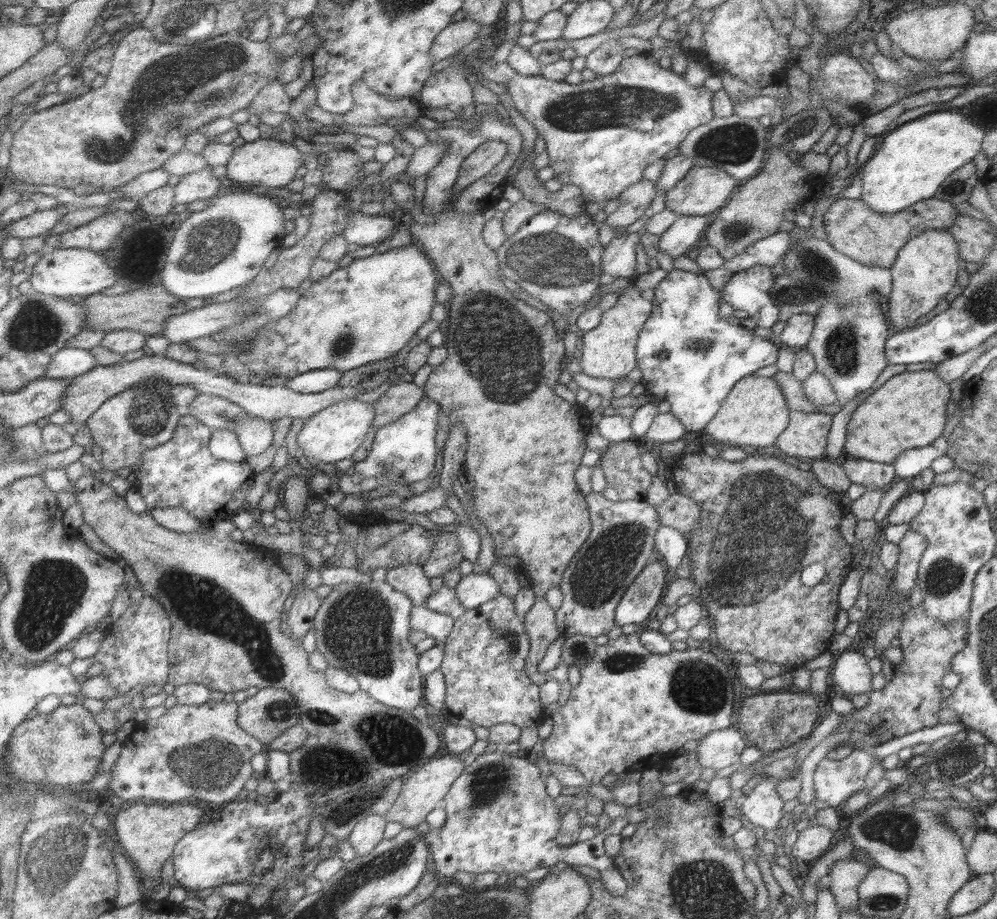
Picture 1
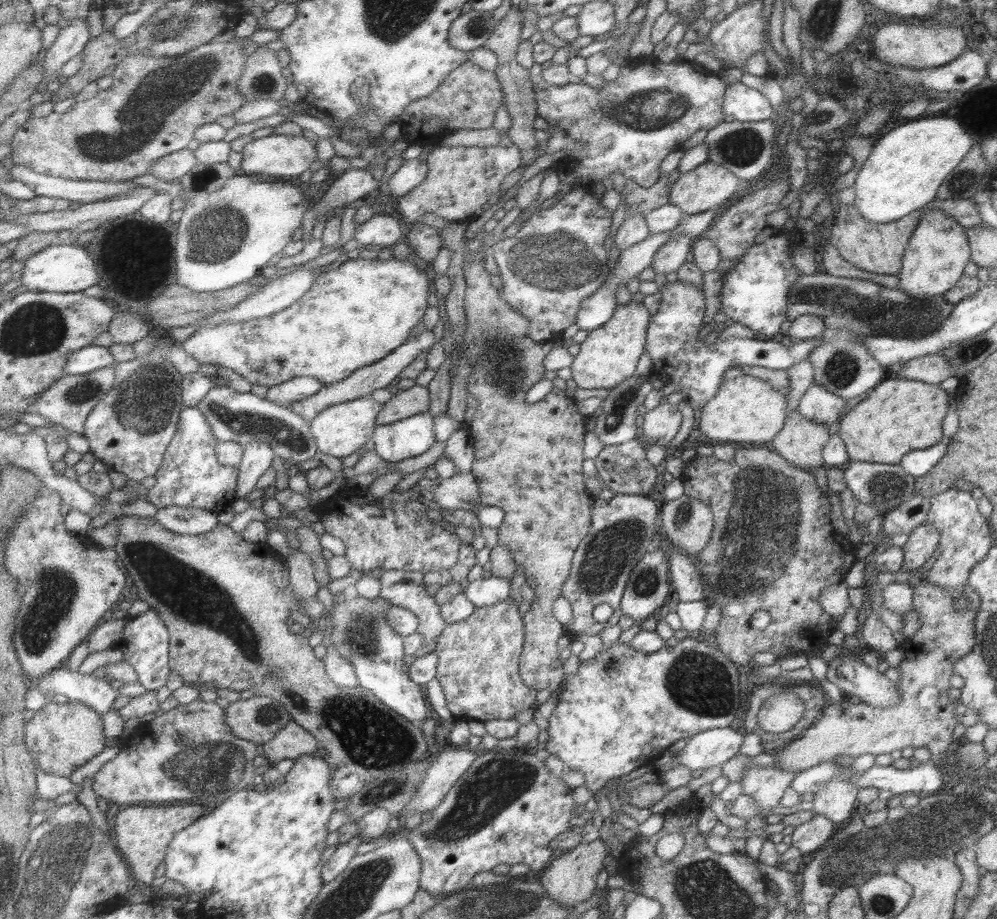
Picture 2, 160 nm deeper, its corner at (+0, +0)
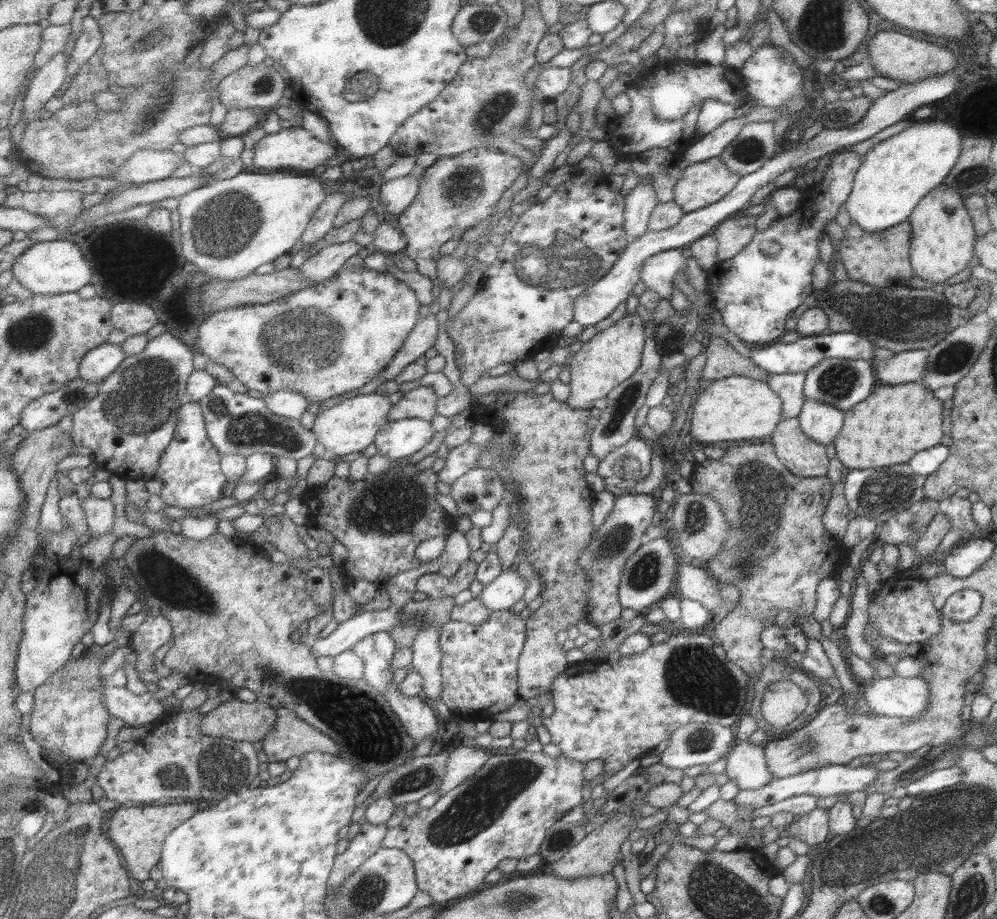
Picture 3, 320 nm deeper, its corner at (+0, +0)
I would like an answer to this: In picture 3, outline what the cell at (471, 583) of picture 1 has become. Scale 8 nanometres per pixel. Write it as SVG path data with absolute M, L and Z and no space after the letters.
M503 569L497 578L489 584L483 584L477 600L490 611L510 610L521 600L527 588L527 581L517 571Z

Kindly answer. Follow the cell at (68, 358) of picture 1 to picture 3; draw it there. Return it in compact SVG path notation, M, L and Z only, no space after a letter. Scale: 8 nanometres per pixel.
M100 344L85 355L80 366L80 378L89 383L102 383L128 358L121 345Z

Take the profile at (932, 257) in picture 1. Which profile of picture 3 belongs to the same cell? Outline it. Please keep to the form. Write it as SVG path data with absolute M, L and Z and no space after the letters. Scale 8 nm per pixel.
M945 183L938 184L935 188L926 192L910 212L907 221L910 224L908 256L913 276L931 284L935 283L937 288L940 289L940 284L963 271L967 263L974 257L973 245L975 245L977 236L973 228L972 218L965 208L964 197L960 195L959 191L949 188Z

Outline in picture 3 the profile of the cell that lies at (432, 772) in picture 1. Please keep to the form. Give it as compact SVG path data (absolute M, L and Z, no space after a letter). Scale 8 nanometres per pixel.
M459 746L448 753L447 763L445 763L445 773L441 777L437 793L441 797L445 792L456 788L461 782L473 777L479 768L485 765L485 761L490 754L485 749L479 747L465 748Z

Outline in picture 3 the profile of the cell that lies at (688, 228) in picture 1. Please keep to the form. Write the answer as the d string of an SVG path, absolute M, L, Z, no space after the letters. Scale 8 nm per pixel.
M681 249L665 250L643 260L639 279L646 289L669 301L674 277L685 264Z

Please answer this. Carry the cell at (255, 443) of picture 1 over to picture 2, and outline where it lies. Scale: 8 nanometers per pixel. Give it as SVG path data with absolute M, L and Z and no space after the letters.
M250 442L242 447L241 464L237 468L239 471L236 490L238 498L253 490L259 479L266 476L273 456L274 452L269 445L262 442Z

